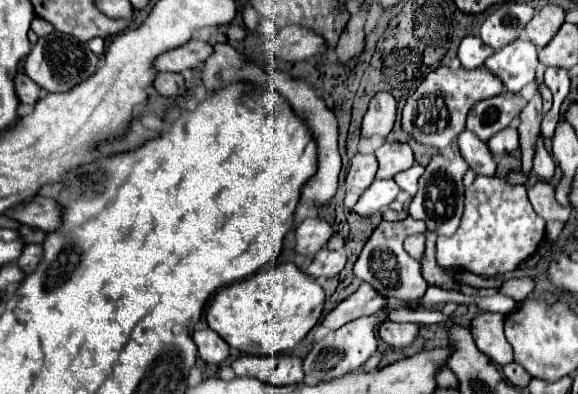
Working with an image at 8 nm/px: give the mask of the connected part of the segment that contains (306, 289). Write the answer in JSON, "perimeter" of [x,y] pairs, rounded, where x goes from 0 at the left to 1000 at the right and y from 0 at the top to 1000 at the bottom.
{"perimeter":[[[503,665],[469,670],[417,716],[382,731],[358,782],[358,822],[365,838],[334,843],[334,868],[344,883],[348,914],[358,924],[386,919],[396,904],[396,878],[434,904],[500,893],[514,883],[531,843],[552,817],[559,777],[562,741],[538,701],[524,695]]]}

